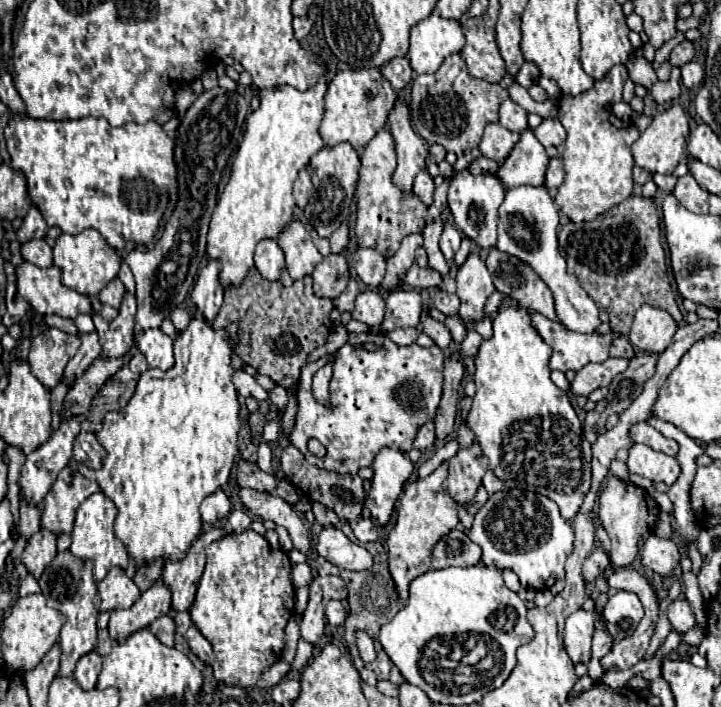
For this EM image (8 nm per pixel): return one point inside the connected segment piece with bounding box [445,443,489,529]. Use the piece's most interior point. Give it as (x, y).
(466, 469)

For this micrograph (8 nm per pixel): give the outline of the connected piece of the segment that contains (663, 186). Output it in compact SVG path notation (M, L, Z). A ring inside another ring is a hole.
M653 175L653 183L661 189L661 191L667 191L671 193L675 189L675 183L677 183L677 177L673 175Z

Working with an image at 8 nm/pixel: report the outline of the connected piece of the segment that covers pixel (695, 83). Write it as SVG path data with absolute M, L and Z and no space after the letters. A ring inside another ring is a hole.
M689 61L687 65L681 67L681 81L689 89L697 89L703 81L703 67L695 61Z

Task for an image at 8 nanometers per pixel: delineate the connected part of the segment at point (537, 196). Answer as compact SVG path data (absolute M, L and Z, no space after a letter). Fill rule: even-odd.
M527 185L515 187L505 193L505 201L499 207L497 247L535 267L539 277L547 283L547 287L551 287L557 317L565 327L577 333L597 333L601 325L599 309L595 301L583 291L583 287L579 287L577 279L567 275L565 259L559 255L557 247L557 227L559 227L559 209L549 197L545 187L527 187Z

